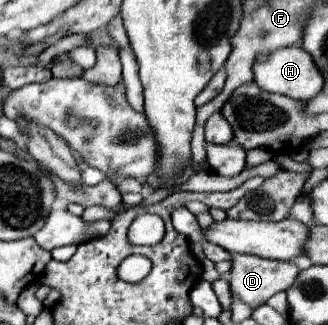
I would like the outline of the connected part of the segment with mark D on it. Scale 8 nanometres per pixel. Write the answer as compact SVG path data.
M233 254L229 286L233 296L237 296L249 308L257 308L265 304L273 294L287 290L297 274L299 268L293 262Z

